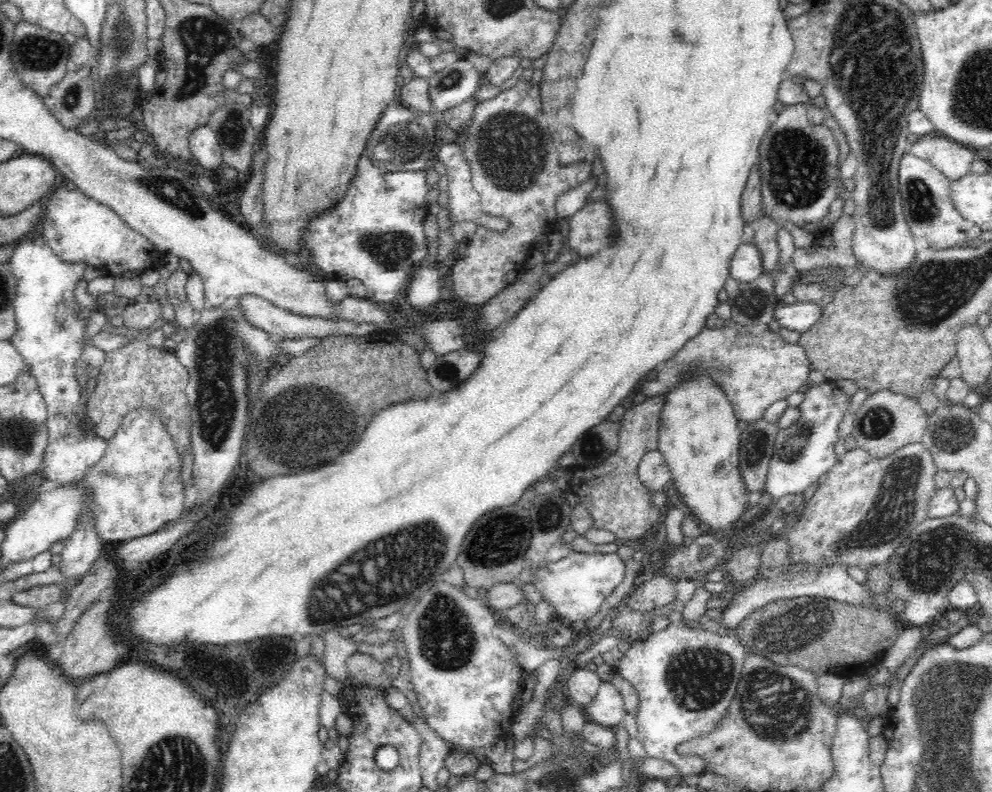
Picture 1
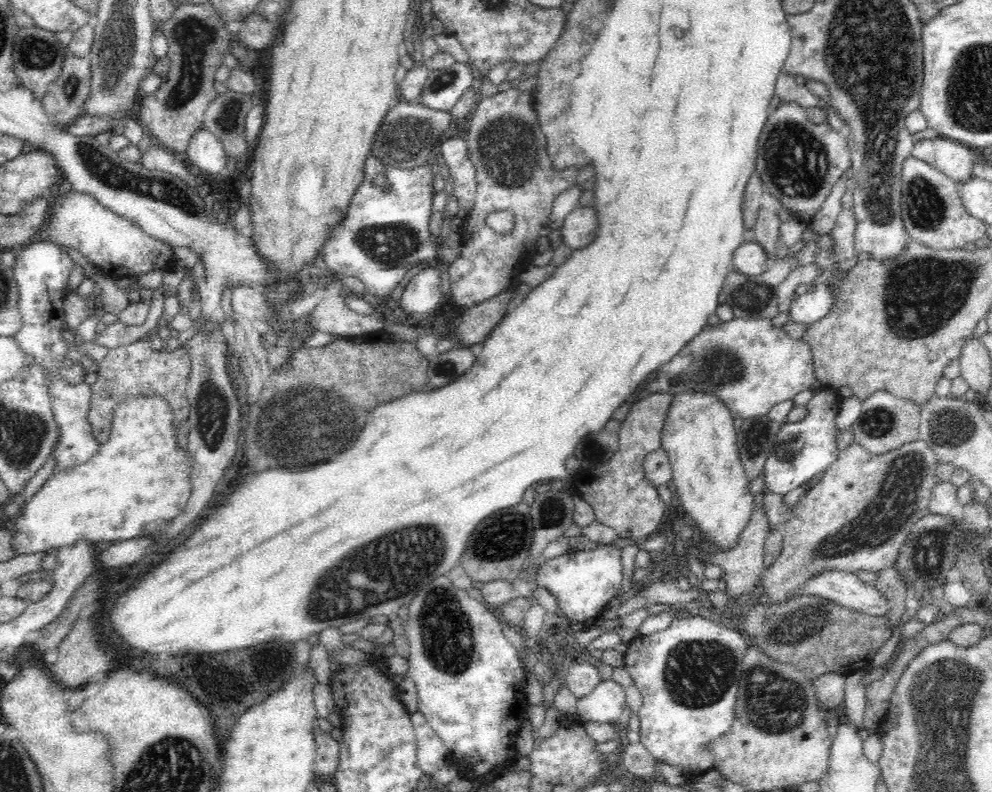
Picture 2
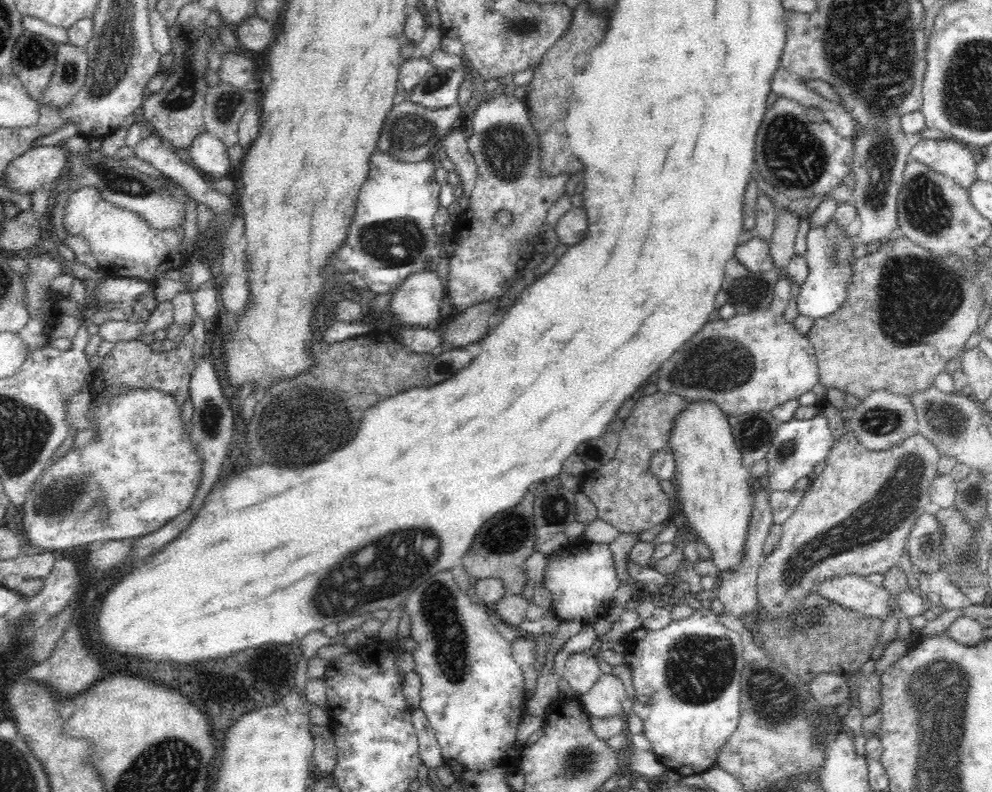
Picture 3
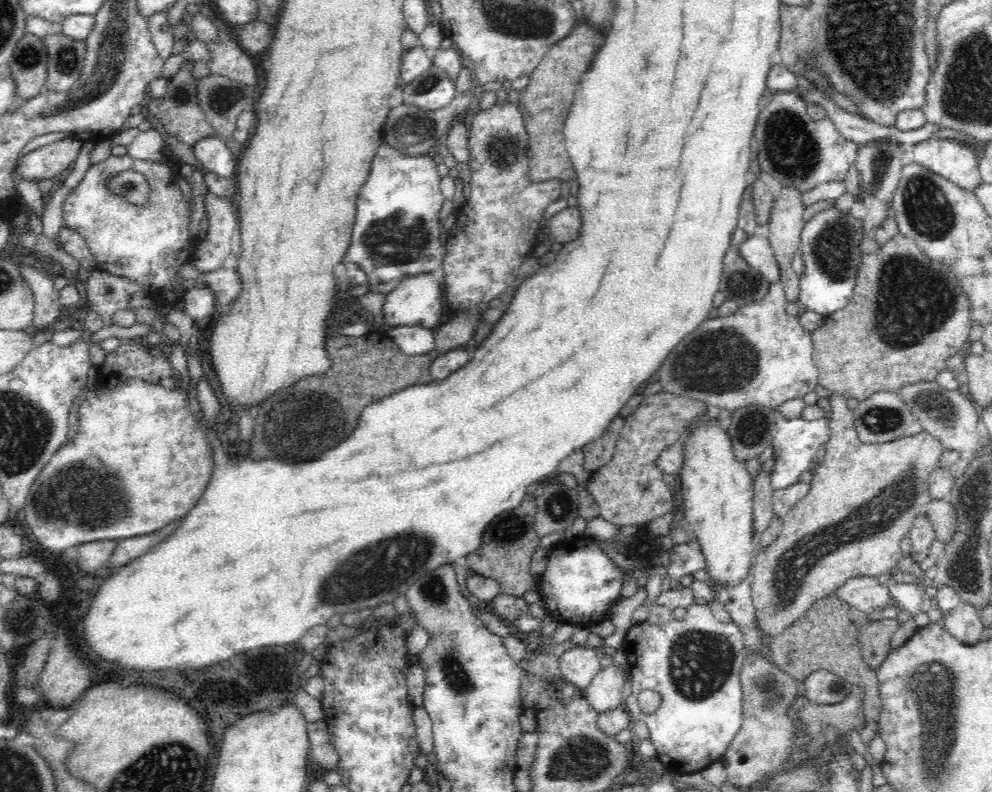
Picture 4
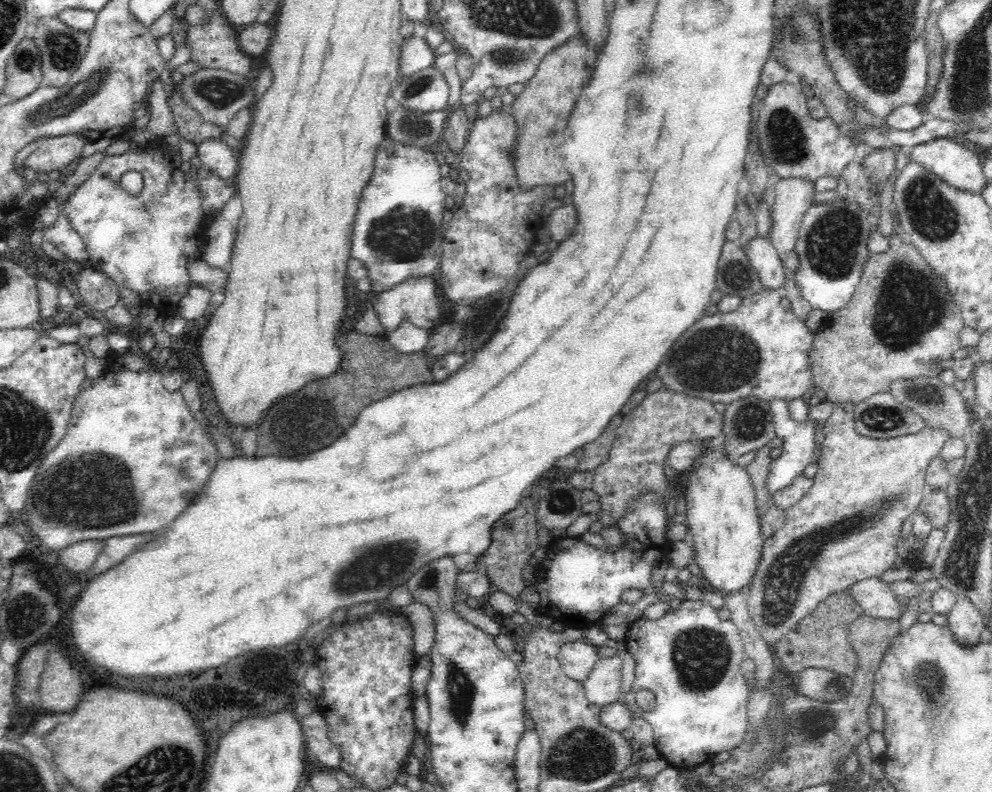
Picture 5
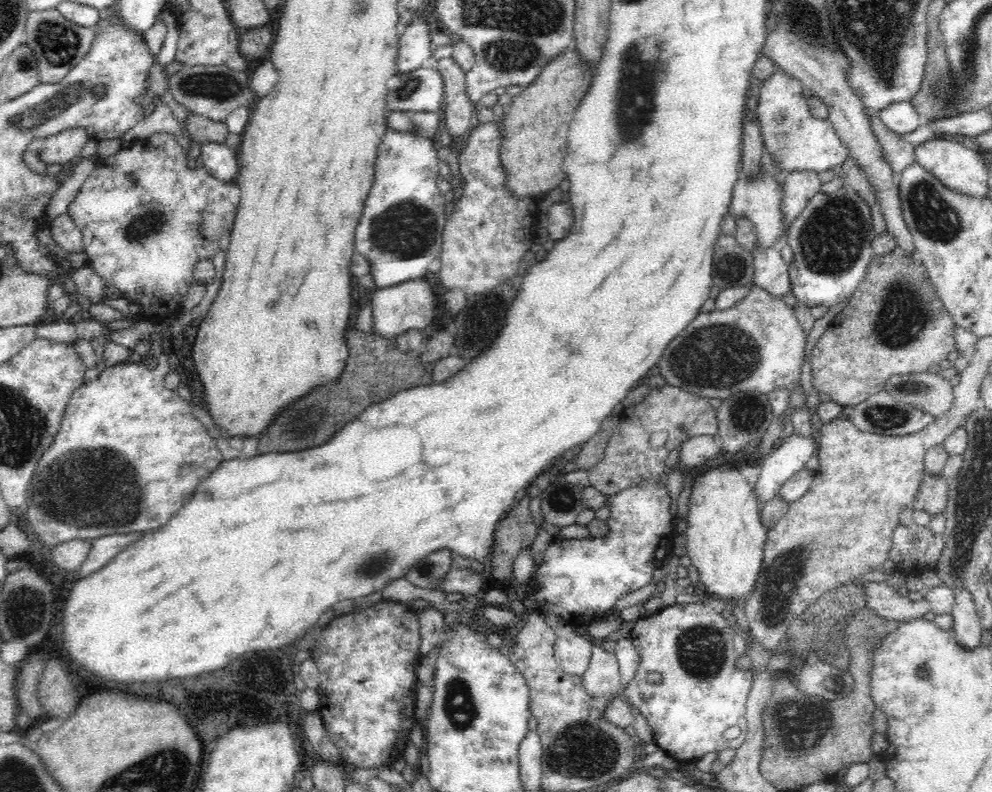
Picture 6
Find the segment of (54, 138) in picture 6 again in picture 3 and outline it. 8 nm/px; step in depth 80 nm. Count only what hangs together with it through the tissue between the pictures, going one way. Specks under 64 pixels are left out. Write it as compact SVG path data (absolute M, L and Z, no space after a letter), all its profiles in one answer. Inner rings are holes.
M65 146L32 147L9 164L3 182L12 192L32 194L40 186L58 180L67 162L69 151Z

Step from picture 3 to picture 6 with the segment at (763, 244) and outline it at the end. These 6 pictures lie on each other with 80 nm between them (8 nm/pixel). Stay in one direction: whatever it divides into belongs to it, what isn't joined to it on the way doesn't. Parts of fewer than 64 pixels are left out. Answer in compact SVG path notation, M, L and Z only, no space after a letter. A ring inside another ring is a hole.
M758 243L751 250L755 270L754 282L764 287L771 296L784 300L791 292L791 280L789 277L789 265L780 255L780 246L759 250Z

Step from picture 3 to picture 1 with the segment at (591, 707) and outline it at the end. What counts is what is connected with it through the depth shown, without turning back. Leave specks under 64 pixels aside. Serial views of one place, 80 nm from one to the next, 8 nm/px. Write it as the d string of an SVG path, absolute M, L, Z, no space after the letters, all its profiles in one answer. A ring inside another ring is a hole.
M602 681L598 695L590 700L588 706L584 706L583 712L589 722L608 728L618 728L627 712L622 695L610 683L610 681Z

